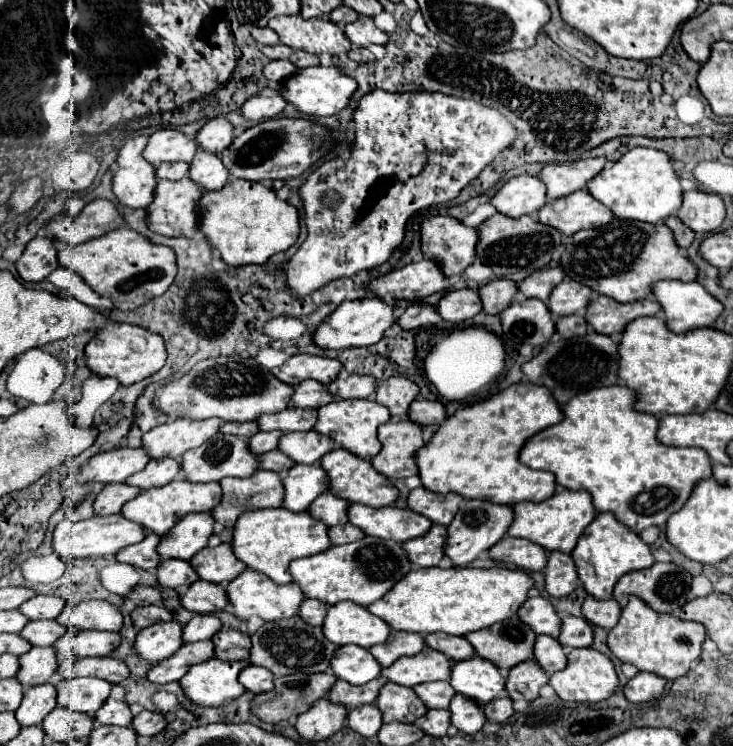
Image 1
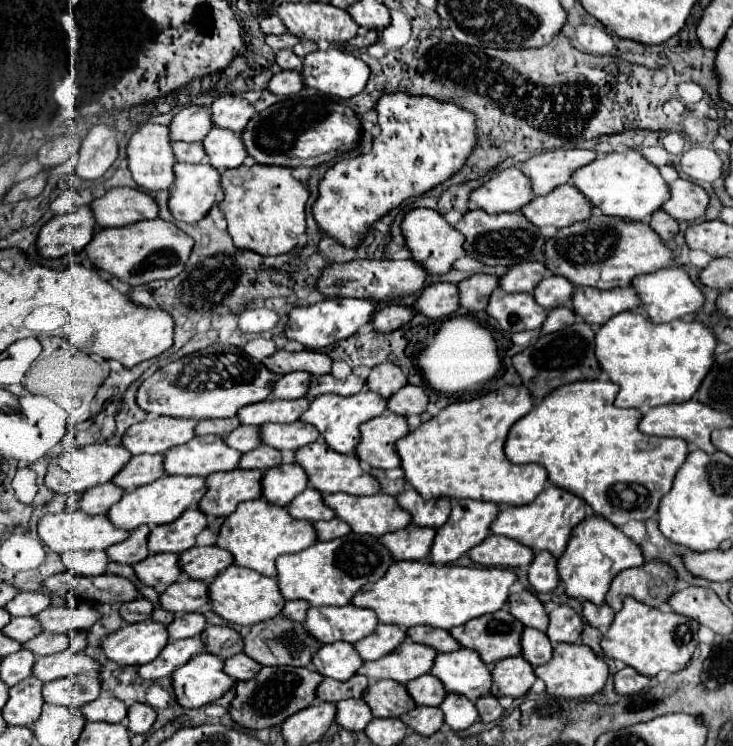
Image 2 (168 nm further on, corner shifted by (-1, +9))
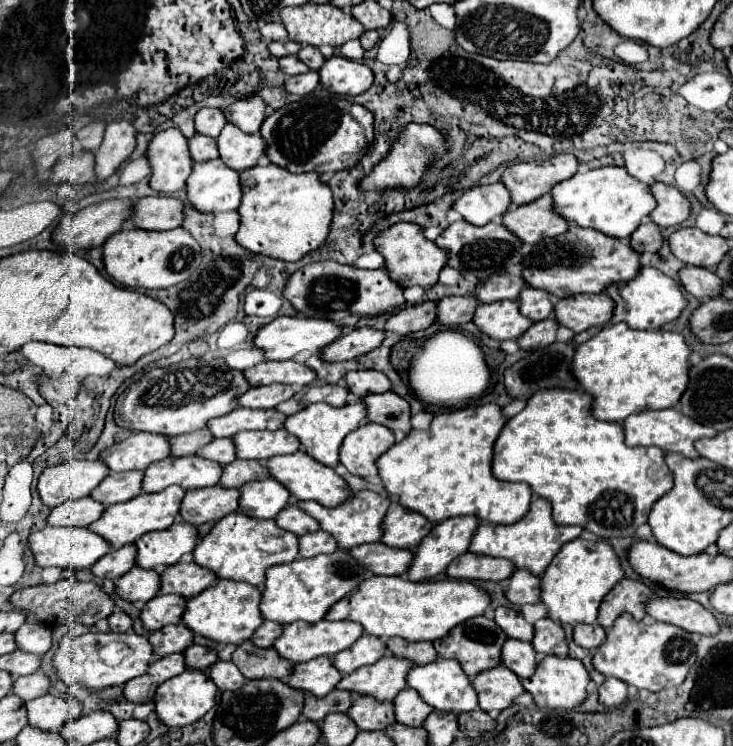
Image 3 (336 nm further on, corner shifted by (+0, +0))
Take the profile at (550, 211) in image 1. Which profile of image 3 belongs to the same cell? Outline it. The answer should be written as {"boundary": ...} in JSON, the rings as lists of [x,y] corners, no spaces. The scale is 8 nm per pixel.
{"boundary":[[[543,195],[527,205],[509,209],[503,215],[503,225],[519,237],[521,243],[533,245],[541,237],[555,237],[569,229],[565,219],[553,213],[553,201]]]}

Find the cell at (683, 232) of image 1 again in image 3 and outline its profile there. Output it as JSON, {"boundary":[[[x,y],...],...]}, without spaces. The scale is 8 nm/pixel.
{"boundary":[[[651,221],[649,223],[643,223],[635,229],[635,233],[629,237],[629,245],[631,249],[635,249],[637,253],[643,253],[643,251],[659,251],[661,247],[661,231],[657,225],[653,225]]]}

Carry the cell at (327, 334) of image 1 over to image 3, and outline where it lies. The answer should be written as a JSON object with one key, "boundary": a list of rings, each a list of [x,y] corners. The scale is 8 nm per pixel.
{"boundary":[[[277,317],[277,319],[273,319],[271,323],[267,323],[265,327],[261,327],[255,333],[253,345],[257,349],[261,349],[269,361],[285,361],[285,359],[291,359],[293,355],[297,355],[301,351],[319,353],[323,349],[323,345],[329,345],[331,341],[335,341],[339,337],[339,329],[341,327],[343,325],[335,325],[333,321],[325,321],[325,319]]]}

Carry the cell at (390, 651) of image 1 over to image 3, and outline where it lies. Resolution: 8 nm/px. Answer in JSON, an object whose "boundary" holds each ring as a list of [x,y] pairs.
{"boundary":[[[361,635],[349,649],[333,655],[333,665],[343,673],[353,673],[363,665],[377,663],[383,655],[387,655],[385,643],[373,635]]]}

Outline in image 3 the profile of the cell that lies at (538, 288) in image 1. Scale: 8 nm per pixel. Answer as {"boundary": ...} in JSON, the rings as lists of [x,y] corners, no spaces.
{"boundary":[[[495,275],[481,283],[479,289],[475,289],[475,299],[479,303],[493,303],[503,299],[517,299],[519,291],[525,287],[525,281],[521,277],[513,275]]]}

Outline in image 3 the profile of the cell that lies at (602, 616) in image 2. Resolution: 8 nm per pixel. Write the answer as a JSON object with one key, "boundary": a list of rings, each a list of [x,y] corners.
{"boundary":[[[597,623],[593,625],[575,625],[573,641],[585,649],[597,649],[605,639],[605,629]]]}

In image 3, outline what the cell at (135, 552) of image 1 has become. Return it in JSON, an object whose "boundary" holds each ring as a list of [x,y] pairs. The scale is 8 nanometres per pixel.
{"boundary":[[[129,543],[129,545],[121,547],[121,549],[109,551],[105,557],[101,557],[91,567],[91,573],[95,577],[103,577],[103,579],[115,581],[135,565],[135,555],[137,555],[137,549],[135,549],[133,543]]]}

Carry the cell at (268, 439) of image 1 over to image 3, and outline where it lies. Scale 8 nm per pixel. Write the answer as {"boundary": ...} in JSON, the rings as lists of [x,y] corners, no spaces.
{"boundary":[[[213,439],[205,447],[201,447],[195,455],[215,461],[219,465],[229,465],[235,459],[235,447],[231,439]]]}

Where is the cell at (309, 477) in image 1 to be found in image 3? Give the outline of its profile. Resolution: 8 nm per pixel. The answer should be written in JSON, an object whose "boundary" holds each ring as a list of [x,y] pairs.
{"boundary":[[[275,479],[251,481],[239,489],[239,511],[255,519],[275,519],[287,501],[289,491]]]}

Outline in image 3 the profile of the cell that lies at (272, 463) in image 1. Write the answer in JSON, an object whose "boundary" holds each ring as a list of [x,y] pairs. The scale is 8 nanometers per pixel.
{"boundary":[[[237,459],[229,465],[223,467],[223,475],[219,479],[219,485],[221,487],[241,487],[243,483],[249,483],[249,481],[257,481],[257,479],[265,479],[269,477],[269,471],[267,467],[261,463],[261,461],[243,461],[243,459]]]}

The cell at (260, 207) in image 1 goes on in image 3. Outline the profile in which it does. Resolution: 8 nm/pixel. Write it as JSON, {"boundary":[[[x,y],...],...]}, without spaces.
{"boundary":[[[257,165],[251,169],[245,169],[241,173],[243,183],[243,199],[241,199],[241,227],[235,235],[237,243],[253,253],[269,255],[283,261],[299,261],[309,251],[321,247],[329,235],[331,219],[333,219],[333,193],[327,183],[319,179],[319,173],[289,173],[287,169],[281,169],[279,165]]]}

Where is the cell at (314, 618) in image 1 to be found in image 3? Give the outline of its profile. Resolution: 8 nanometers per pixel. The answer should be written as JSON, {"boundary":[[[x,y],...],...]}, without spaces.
{"boundary":[[[263,621],[263,625],[253,633],[253,637],[249,639],[253,645],[257,647],[271,647],[275,637],[279,637],[283,631],[283,627],[279,623],[273,623],[273,621]]]}

